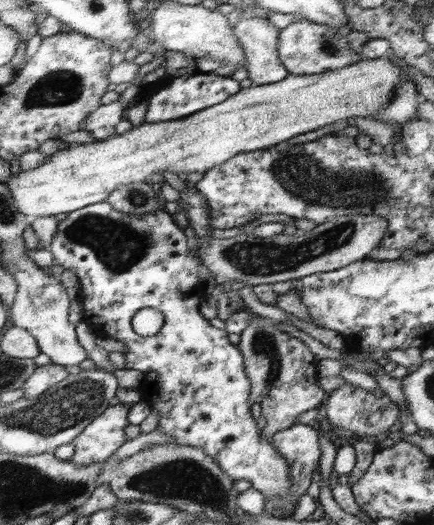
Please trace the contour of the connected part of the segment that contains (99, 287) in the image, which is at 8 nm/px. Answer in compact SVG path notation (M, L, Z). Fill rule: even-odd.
M107 200L91 204L71 212L58 223L48 249L56 264L64 266L66 270L74 270L79 278L76 300L84 309L82 320L91 324L98 335L123 342L127 350L123 354L128 358L129 367L144 372L162 372L166 378L178 374L176 386L162 392L162 402L148 402L152 411L162 414L158 429L171 436L176 444L203 448L227 475L236 481L244 480L246 485L256 488L268 499L290 493L293 480L287 460L262 434L250 411L252 385L245 373L242 353L230 343L226 331L210 325L209 320L200 313L200 303L206 293L198 279L199 258L188 252L186 234L172 215L164 207L136 216L114 210ZM146 307L158 309L165 316L165 324L158 335L140 336L132 328L132 317Z

